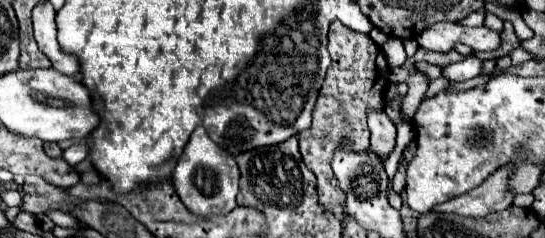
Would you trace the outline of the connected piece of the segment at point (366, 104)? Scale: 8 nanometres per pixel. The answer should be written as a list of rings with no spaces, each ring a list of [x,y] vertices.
[[[339,20],[331,22],[329,28],[329,56],[331,68],[319,92],[311,128],[299,132],[299,150],[307,168],[317,176],[319,202],[325,208],[343,208],[343,192],[339,192],[339,186],[335,184],[335,176],[331,172],[331,156],[343,138],[349,140],[351,148],[369,148],[367,110],[383,108],[383,96],[389,82],[389,66],[385,56],[379,52],[379,46],[367,34],[351,32],[351,28],[343,26]]]

